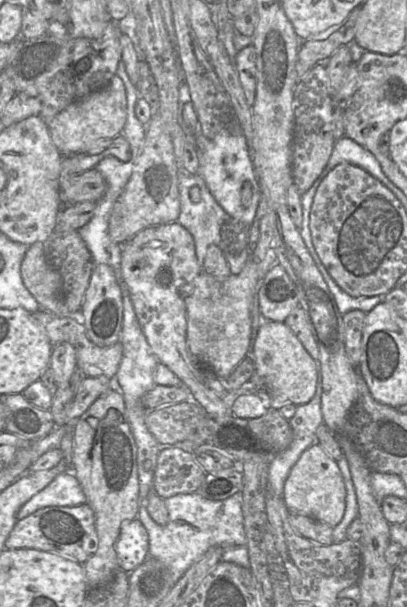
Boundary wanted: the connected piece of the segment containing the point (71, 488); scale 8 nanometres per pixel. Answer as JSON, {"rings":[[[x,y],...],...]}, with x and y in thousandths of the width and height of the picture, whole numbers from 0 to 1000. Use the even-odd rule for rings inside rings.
{"rings":[[[177,776],[140,783],[111,804],[76,819],[44,840],[42,857],[123,834],[189,834],[211,829],[211,819]]]}

